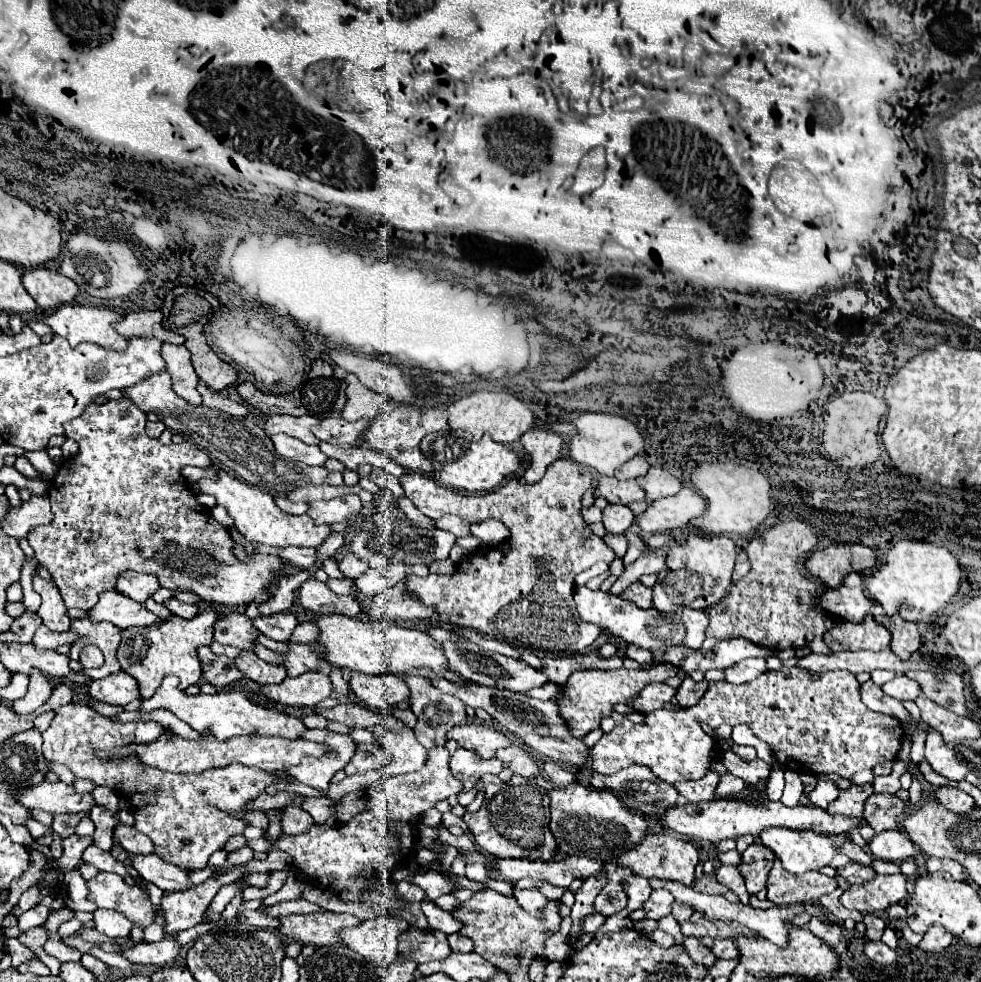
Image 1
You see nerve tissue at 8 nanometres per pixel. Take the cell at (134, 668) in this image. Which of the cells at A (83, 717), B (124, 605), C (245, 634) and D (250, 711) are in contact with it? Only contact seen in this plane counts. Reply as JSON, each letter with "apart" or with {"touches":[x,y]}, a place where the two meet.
{"A":"apart","B":{"touches":[140,626]},"C":{"touches":[213,627]},"D":{"touches":[160,684]}}

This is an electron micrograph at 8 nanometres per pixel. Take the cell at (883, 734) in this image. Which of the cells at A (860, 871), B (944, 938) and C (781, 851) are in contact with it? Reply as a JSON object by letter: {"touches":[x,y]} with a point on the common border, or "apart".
{"A":"apart","B":"apart","C":"apart"}

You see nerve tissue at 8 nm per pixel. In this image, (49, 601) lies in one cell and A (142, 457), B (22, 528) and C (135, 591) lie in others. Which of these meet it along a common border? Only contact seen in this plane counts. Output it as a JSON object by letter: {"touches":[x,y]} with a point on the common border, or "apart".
{"A":{"touches":[60,593]},"B":"apart","C":"apart"}

